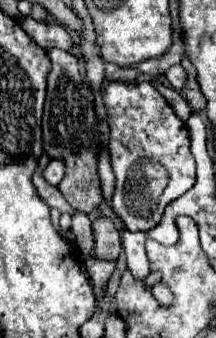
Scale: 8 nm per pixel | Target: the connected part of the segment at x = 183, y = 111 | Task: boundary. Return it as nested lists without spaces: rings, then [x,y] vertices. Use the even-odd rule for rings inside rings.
[[[158,81],[152,82],[153,86],[161,93],[168,104],[176,112],[175,114],[183,121],[186,122],[192,114],[188,103],[185,99],[173,88],[167,88],[160,84]]]

